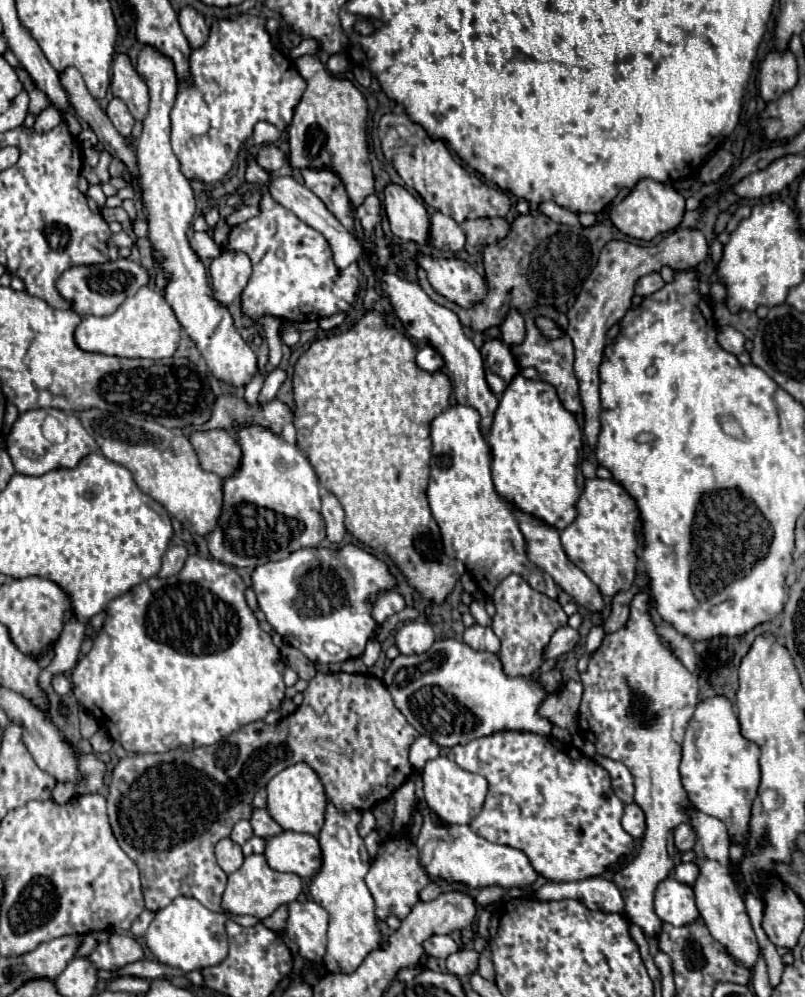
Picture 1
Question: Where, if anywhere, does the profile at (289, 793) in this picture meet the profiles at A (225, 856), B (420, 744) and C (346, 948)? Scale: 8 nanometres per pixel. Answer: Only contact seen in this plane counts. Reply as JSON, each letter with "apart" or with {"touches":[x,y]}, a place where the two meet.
{"A":"apart","B":"apart","C":{"touches":[323,818]}}

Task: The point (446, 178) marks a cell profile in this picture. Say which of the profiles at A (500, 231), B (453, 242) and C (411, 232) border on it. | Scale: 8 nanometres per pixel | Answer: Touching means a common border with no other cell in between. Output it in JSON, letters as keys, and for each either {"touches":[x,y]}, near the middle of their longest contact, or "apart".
{"A":{"touches":[482,217]},"B":{"touches":[448,215]},"C":{"touches":[417,196]}}

